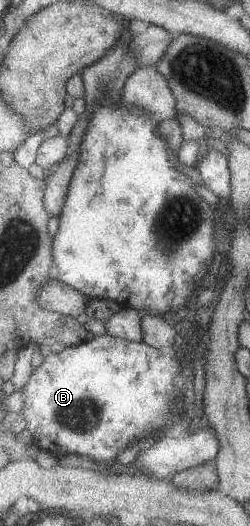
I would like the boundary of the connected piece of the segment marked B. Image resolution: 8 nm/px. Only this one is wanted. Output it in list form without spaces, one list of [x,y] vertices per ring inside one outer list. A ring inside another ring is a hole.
[[[107,333],[104,336],[92,337],[77,346],[70,345],[60,353],[52,351],[46,356],[46,361],[35,370],[30,383],[25,387],[27,400],[22,412],[25,415],[28,423],[27,428],[33,436],[35,446],[38,446],[40,450],[47,450],[58,459],[68,454],[79,454],[87,455],[96,462],[104,462],[108,459],[116,460],[122,452],[131,446],[133,441],[141,441],[144,437],[152,437],[154,433],[162,433],[166,437],[166,432],[170,428],[178,426],[180,421],[184,419],[190,421],[190,412],[187,412],[187,415],[184,414],[183,388],[181,387],[182,380],[186,375],[185,370],[182,359],[178,358],[174,352],[158,349],[145,341],[130,341],[129,339],[114,337]]]

